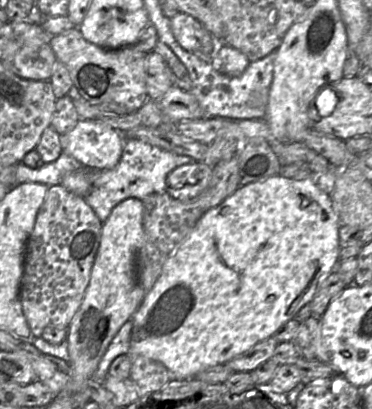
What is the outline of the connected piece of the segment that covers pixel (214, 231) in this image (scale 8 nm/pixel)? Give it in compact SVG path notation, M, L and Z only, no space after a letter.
M277 174L265 180L239 186L222 203L211 208L201 217L194 229L164 263L154 286L145 293L140 306L131 317L132 330L128 354L130 356L142 355L162 363L174 377L173 379L189 379L194 378L204 369L226 364L258 342L273 336L282 325L293 319L304 305L311 302L321 281L335 270L340 261L339 227L339 219L333 210L331 198L318 188L316 177L295 180Z

